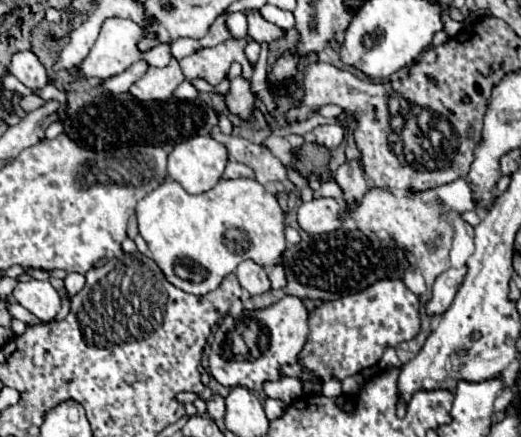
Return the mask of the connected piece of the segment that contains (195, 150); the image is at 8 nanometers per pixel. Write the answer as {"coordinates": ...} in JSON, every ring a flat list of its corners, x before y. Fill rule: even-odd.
{"coordinates":[[191,137,169,153,169,177,191,193,199,195,213,189,223,177,227,149,213,137]]}

